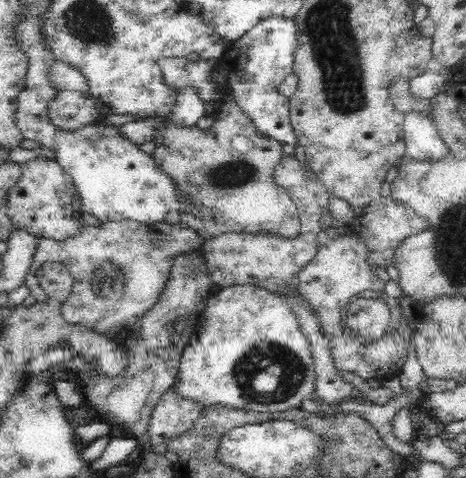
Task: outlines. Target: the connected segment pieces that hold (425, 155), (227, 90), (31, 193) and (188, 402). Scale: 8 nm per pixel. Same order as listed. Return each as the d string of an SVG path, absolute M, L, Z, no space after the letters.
M405 113L404 154L396 159L396 166L404 161L437 161L448 154L449 149L437 131L436 123L423 113Z
M270 17L256 23L245 35L233 41L217 64L215 81L223 94L231 94L237 106L249 116L261 135L271 136L280 144L296 146L289 117L289 97L280 95L279 84L292 73L292 64L297 50L298 31L295 19Z
M36 158L20 165L21 178L6 196L6 215L10 217L13 231L24 230L38 239L64 241L76 238L87 224L83 219L84 212L79 207L77 189L73 187L69 174L54 159Z
M173 387L160 397L158 404L153 408L151 419L148 422L148 436L150 444L168 443L183 432L190 431L204 407L195 400L181 398Z

